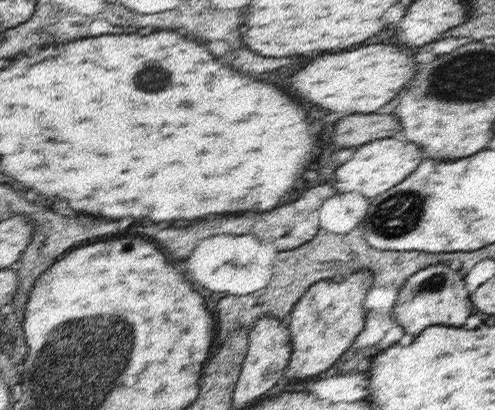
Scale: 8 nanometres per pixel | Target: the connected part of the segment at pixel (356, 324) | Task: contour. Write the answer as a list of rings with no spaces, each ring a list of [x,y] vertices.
[[[363,269],[350,274],[343,282],[332,279],[317,281],[305,291],[290,312],[292,355],[285,371],[287,381],[293,384],[301,380],[303,383],[311,376],[321,376],[321,372],[324,376],[326,370],[353,344],[365,328],[364,302],[371,284],[374,284],[374,272]]]

